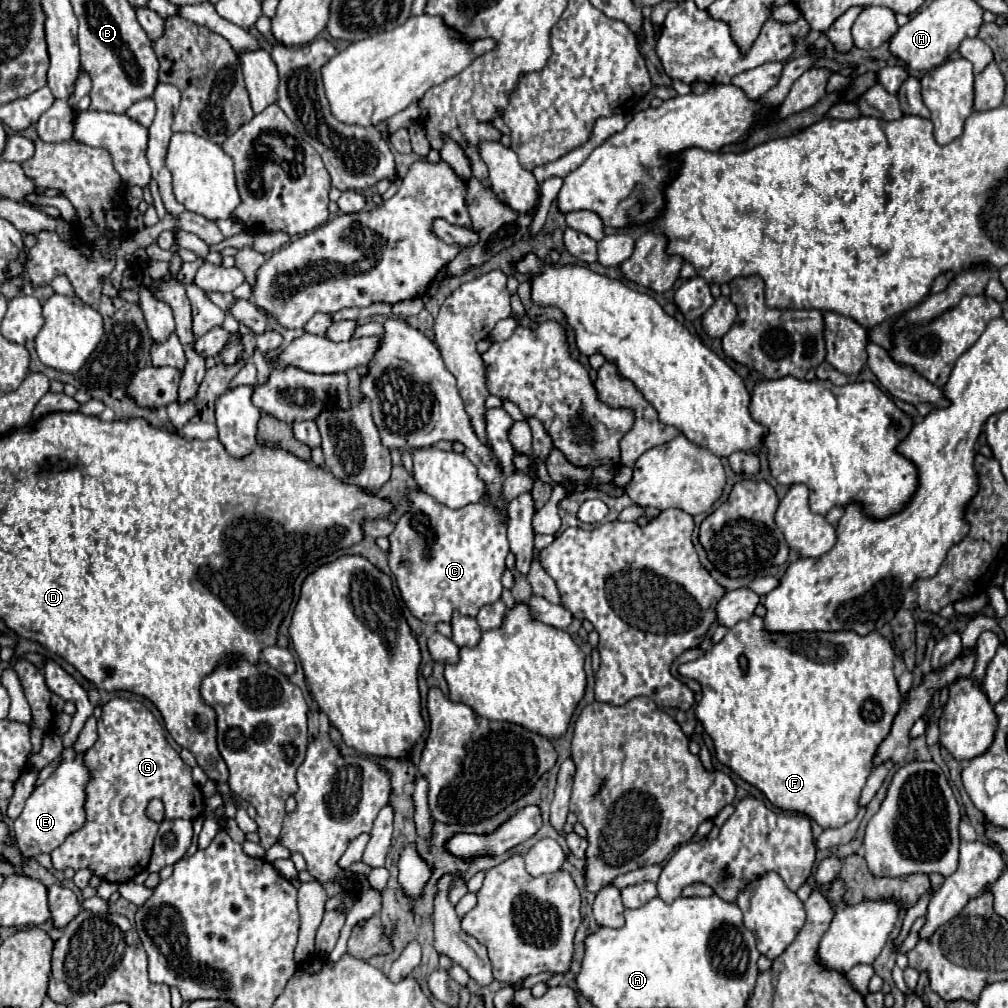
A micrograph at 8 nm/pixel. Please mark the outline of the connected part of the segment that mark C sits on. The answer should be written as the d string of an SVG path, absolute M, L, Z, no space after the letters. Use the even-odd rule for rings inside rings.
M416 487L416 489L408 489L406 495L408 495L408 499L410 499L410 511L406 511L406 513L396 521L394 531L388 535L388 541L390 541L388 567L390 567L390 571L394 573L396 587L400 589L400 595L402 595L406 607L410 609L410 613L412 613L416 619L420 619L420 621L424 621L424 623L432 623L432 625L436 625L436 623L440 623L440 621L450 623L454 611L458 611L460 615L476 617L478 611L480 611L480 607L498 601L500 595L502 595L502 589L504 589L504 587L502 587L502 575L504 575L504 571L506 571L506 555L508 555L508 551L510 551L508 539L506 539L506 513L504 513L504 511L496 511L494 507L488 507L488 505L482 505L482 503L478 503L478 505L468 505L468 507L464 507L464 509L448 509L448 507L444 507L442 503L436 503L430 495L426 495L426 493L424 493L422 489L418 489L418 487Z

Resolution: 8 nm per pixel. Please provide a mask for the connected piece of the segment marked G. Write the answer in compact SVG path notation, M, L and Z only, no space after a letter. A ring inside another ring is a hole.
M112 699L102 707L102 717L98 719L98 739L92 749L84 753L84 765L90 771L90 779L86 785L86 825L68 835L68 839L52 851L54 869L92 869L100 879L112 883L126 883L140 871L148 867L152 855L154 835L158 831L158 823L146 817L146 807L152 799L160 799L164 803L164 819L198 819L204 811L204 795L200 787L192 779L192 767L188 767L180 755L168 745L164 737L164 729L158 719L138 701L132 699Z

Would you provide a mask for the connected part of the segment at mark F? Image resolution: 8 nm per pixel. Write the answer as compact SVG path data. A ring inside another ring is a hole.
M752 615L748 621L736 623L726 637L716 643L710 651L706 651L700 659L692 663L680 665L680 673L688 679L696 679L702 685L702 701L696 707L696 717L702 723L704 731L714 739L716 747L716 759L724 765L728 765L736 775L740 775L746 783L758 787L766 799L776 805L782 811L794 811L804 813L810 819L814 819L822 829L836 829L844 823L852 821L858 813L858 799L866 785L866 779L874 771L874 755L878 753L878 745L888 737L892 721L900 709L900 691L894 677L894 649L888 639L884 639L878 631L868 633L866 637L860 637L854 631L838 631L838 633L794 633L794 635L770 635L764 631L762 619ZM738 655L748 657L748 673L742 673L738 665Z

